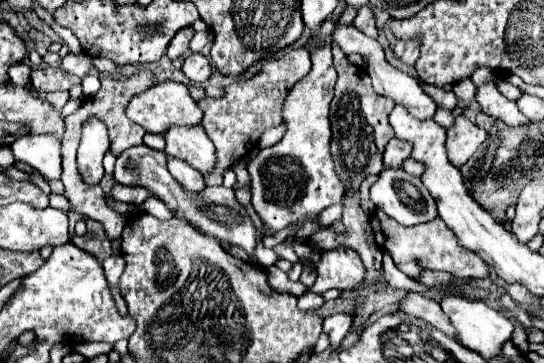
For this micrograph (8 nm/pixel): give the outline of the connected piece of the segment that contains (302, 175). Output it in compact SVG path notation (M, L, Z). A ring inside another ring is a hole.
M319 46L311 50L311 72L299 80L287 94L283 106L283 122L287 124L285 136L271 148L259 150L259 154L247 164L251 176L251 204L261 220L275 230L293 226L291 238L307 242L321 230L317 220L319 212L327 206L341 202L343 184L333 168L331 158L331 124L329 104L333 98L333 86L337 72L331 60L331 46Z

